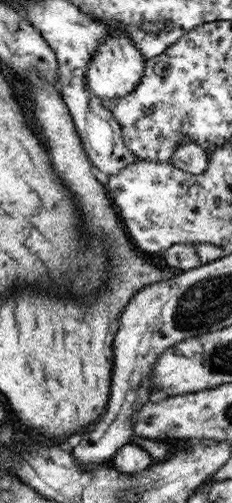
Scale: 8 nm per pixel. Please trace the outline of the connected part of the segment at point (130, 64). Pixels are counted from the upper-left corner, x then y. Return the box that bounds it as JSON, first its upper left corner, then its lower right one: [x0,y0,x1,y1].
[85,16,146,100]

